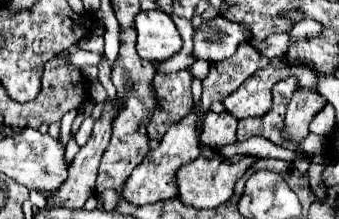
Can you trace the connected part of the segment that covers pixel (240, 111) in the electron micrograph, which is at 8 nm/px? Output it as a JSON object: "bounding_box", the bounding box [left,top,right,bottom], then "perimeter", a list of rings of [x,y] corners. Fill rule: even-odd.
{"bounding_box":[222,66,316,120],"perimeter":[[[266,66],[254,72],[236,92],[222,100],[226,112],[236,116],[238,120],[250,116],[264,116],[272,106],[272,86],[286,76],[298,76],[298,88],[316,88],[316,74],[310,68]]]}

